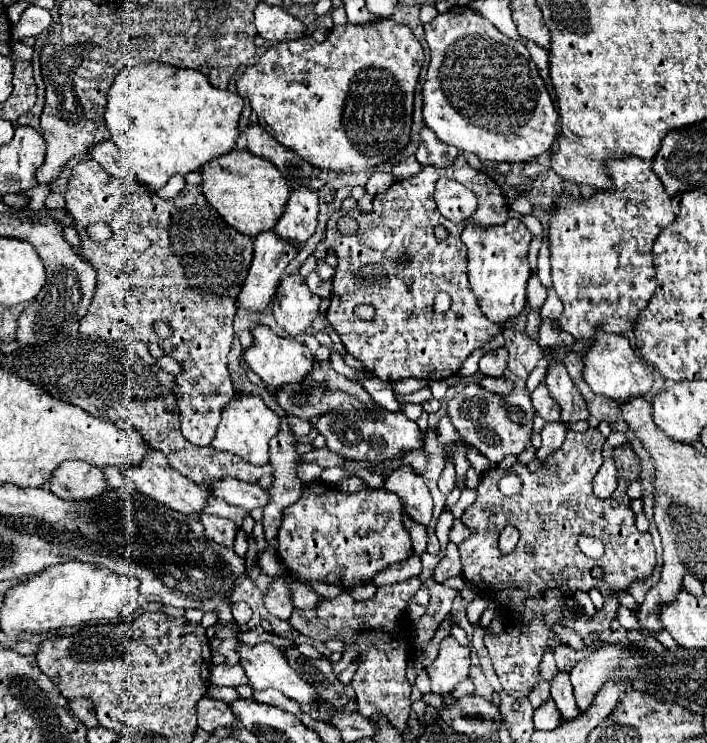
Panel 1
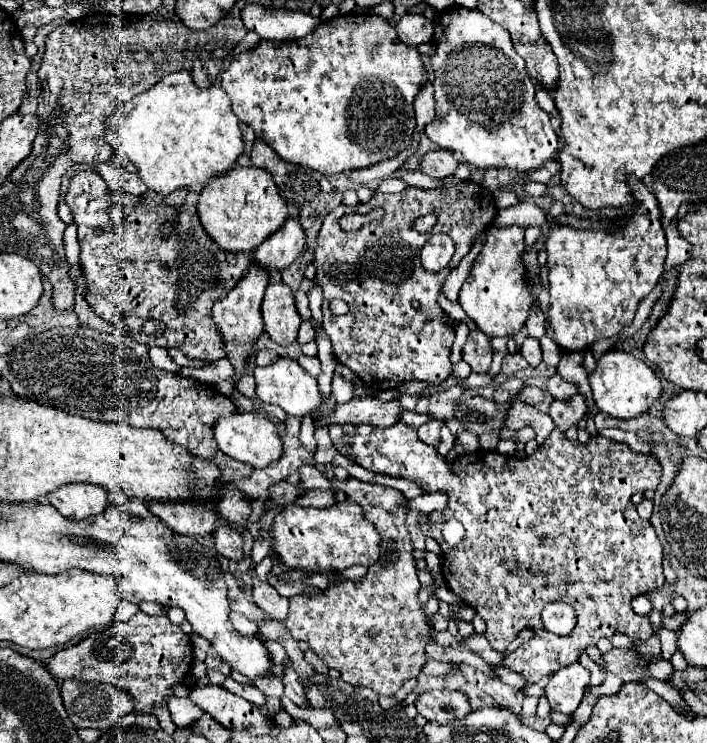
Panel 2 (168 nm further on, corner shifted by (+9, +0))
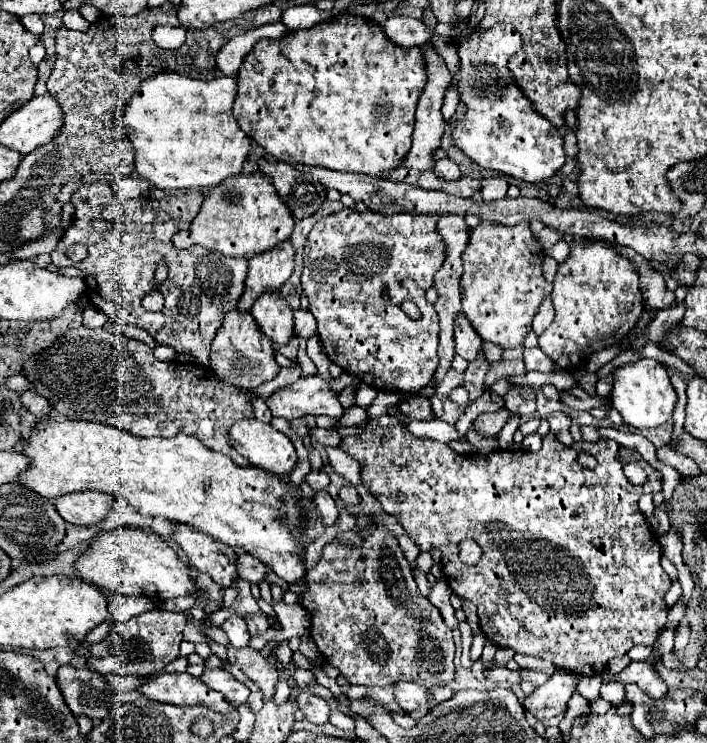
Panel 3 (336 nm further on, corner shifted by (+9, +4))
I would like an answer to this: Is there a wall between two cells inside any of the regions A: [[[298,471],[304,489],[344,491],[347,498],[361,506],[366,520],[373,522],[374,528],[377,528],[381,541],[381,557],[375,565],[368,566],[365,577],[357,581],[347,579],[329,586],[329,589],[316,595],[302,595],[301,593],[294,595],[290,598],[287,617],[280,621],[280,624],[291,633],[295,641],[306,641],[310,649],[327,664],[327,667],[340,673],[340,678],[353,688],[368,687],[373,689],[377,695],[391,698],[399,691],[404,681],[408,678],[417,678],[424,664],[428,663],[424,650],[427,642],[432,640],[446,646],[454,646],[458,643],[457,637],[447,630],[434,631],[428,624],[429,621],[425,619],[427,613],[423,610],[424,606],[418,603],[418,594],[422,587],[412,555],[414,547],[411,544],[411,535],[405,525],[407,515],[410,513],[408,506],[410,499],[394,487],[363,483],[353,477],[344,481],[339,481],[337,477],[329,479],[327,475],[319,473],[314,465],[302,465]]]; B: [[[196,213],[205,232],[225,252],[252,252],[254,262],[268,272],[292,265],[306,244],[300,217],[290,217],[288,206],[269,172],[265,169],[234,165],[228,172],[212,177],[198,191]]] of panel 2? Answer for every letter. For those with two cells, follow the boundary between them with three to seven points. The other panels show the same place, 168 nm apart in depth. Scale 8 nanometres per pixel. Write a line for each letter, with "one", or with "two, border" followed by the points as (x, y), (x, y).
A: one
B: two, border (289, 216), (271, 234), (253, 252)

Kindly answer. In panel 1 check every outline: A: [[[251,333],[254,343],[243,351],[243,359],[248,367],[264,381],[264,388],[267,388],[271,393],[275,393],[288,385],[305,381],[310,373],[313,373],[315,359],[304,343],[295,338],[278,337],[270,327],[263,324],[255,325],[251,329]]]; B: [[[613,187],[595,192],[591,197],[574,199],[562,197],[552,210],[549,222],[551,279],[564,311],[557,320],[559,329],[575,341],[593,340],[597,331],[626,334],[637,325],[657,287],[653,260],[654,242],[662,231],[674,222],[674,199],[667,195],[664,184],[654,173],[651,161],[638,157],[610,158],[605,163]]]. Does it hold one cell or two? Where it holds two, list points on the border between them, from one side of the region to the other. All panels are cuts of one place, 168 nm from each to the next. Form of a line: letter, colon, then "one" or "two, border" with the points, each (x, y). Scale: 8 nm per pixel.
A: one
B: one

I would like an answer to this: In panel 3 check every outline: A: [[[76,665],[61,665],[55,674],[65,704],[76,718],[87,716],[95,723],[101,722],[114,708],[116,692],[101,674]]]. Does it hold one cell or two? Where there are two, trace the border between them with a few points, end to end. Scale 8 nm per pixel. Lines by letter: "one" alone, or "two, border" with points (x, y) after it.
A: one

